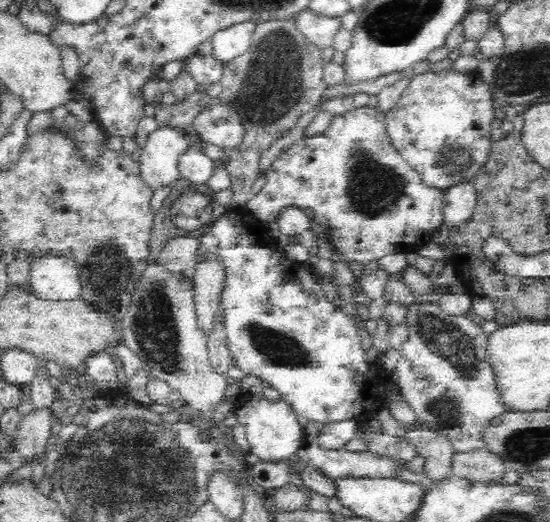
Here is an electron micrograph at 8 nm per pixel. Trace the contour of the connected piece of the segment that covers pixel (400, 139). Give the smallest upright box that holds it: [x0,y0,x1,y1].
[384,70,500,191]

